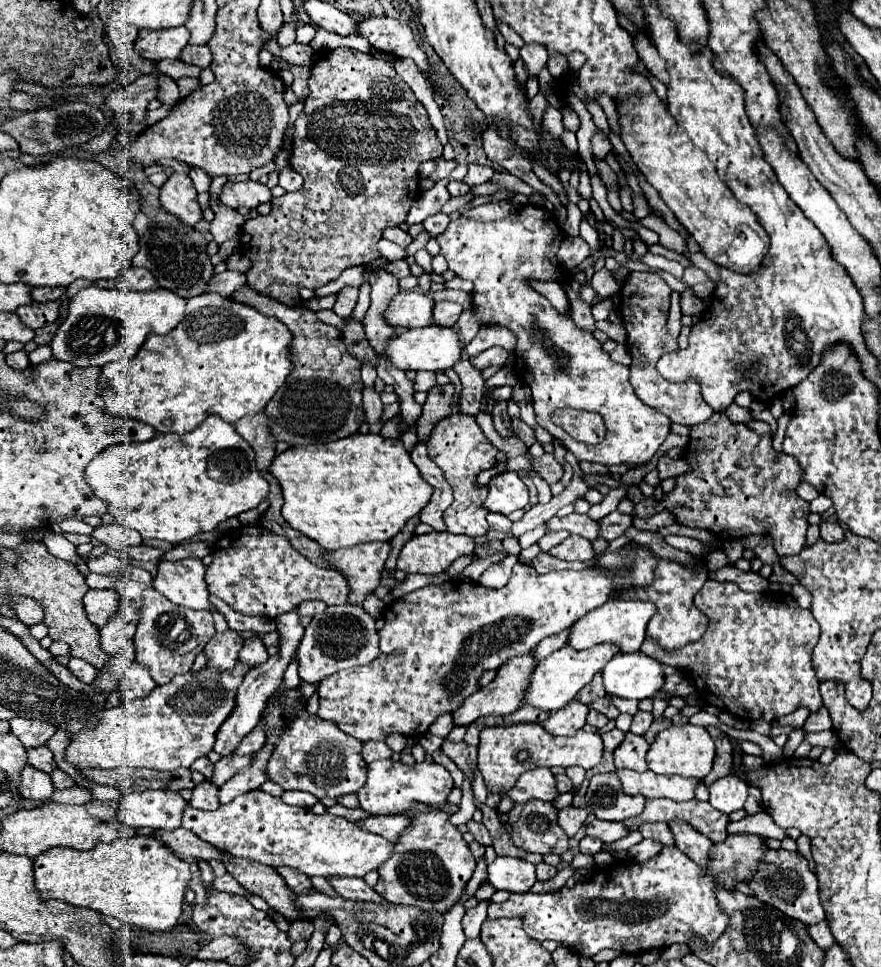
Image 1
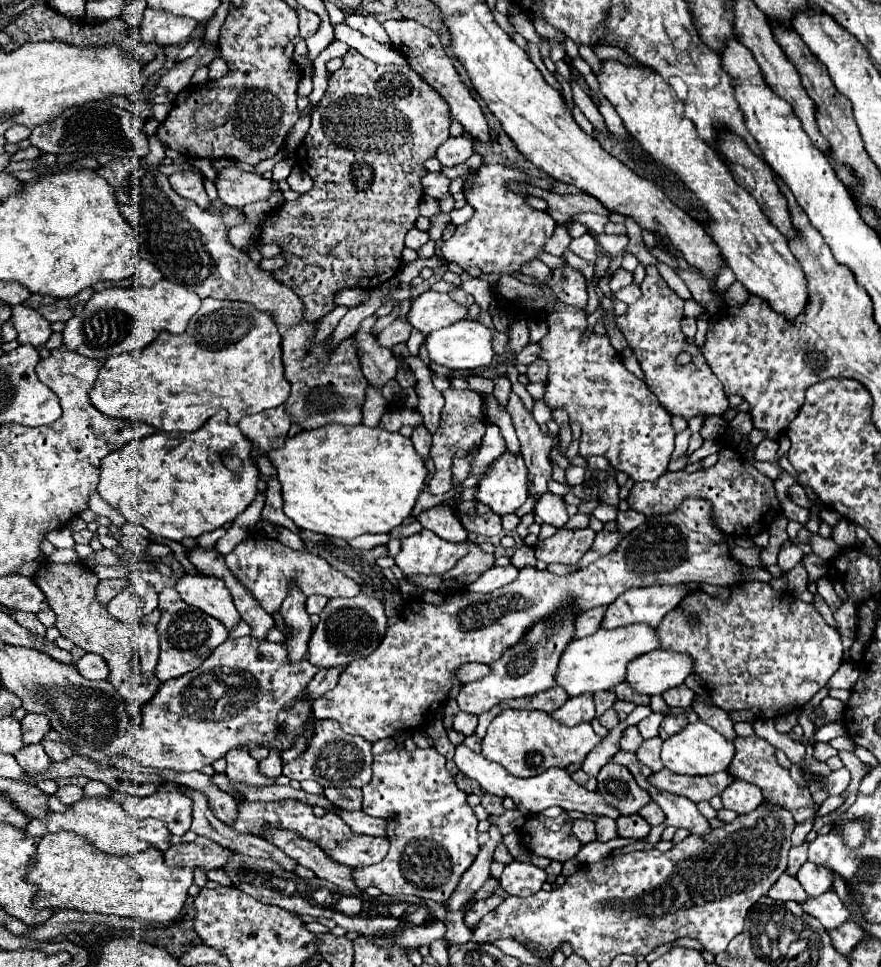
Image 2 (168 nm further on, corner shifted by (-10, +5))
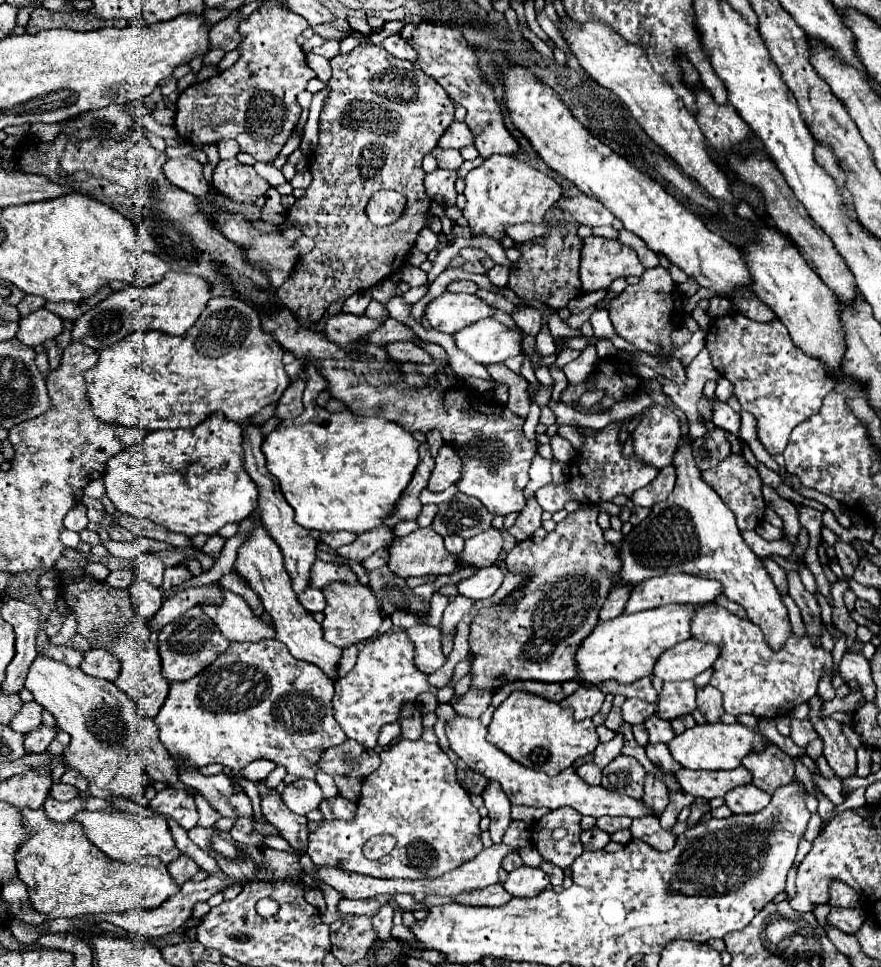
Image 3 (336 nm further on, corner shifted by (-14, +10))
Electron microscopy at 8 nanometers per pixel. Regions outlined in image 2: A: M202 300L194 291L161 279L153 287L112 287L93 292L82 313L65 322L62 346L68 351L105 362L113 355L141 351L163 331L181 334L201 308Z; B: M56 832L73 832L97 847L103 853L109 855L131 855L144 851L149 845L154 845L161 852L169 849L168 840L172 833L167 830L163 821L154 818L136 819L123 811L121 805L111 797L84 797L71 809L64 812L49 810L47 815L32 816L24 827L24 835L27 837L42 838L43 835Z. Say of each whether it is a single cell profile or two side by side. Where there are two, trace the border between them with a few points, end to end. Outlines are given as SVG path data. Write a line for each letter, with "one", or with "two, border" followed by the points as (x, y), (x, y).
A: one
B: one

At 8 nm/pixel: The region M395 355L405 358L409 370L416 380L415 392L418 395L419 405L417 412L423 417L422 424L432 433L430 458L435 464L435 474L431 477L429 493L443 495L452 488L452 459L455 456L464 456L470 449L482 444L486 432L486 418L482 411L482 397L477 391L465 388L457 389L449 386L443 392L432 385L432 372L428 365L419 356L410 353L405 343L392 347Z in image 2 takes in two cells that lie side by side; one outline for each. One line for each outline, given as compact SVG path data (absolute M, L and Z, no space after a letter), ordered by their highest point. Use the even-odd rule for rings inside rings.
M405 343L392 347L395 355L405 358L409 370L413 372L416 380L415 392L418 395L419 405L417 412L423 417L422 424L426 425L429 432L434 434L439 428L440 413L444 406L444 397L441 391L432 385L432 372L428 365L419 356L410 353Z
M449 386L443 392L444 406L440 413L439 428L432 434L430 458L435 464L435 474L431 477L429 493L443 495L452 488L452 459L464 456L470 449L482 444L486 432L486 418L482 411L482 397L477 391Z

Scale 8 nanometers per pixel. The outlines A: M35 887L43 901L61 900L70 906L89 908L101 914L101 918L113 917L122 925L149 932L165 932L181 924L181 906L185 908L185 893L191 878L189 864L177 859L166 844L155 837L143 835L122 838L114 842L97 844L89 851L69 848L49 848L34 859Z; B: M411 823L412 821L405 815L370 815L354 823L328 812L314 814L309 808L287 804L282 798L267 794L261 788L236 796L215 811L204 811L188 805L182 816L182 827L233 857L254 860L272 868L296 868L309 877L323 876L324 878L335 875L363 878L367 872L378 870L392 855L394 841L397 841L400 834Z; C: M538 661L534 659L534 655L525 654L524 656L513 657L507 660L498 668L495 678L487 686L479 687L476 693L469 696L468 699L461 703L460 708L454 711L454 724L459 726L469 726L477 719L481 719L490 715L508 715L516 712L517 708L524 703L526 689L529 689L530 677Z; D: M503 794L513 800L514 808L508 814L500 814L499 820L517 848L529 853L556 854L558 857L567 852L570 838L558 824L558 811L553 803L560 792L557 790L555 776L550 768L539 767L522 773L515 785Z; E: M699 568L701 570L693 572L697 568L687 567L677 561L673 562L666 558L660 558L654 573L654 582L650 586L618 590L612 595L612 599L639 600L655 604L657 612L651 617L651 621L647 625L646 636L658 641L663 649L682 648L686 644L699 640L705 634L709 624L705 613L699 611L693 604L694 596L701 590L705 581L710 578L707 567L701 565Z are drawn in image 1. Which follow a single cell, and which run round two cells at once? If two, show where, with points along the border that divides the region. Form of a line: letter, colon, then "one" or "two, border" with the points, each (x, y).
A: one
B: two, border (355, 824), (365, 831), (376, 832), (393, 843)
C: one
D: two, border (552, 803), (533, 798), (528, 802), (514, 805)
E: one

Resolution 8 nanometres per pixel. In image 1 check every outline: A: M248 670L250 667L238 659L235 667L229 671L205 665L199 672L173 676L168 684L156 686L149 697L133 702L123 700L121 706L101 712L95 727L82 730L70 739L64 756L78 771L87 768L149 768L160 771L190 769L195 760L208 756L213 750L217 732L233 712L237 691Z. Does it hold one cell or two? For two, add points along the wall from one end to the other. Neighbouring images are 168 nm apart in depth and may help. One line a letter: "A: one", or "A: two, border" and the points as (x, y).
A: one

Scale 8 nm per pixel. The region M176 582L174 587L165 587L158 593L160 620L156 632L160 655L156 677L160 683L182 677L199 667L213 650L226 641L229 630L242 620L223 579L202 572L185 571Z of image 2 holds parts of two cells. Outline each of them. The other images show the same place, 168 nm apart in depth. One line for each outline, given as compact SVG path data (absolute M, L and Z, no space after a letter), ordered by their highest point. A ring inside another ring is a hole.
M185 571L176 582L175 591L184 603L198 607L200 611L215 617L229 630L242 620L223 579L202 572Z
M165 587L158 593L158 610L160 610L160 620L156 625L156 632L160 643L160 655L156 677L160 683L182 677L195 670L228 638L227 626L215 617L200 611L198 607L184 603L174 587Z

